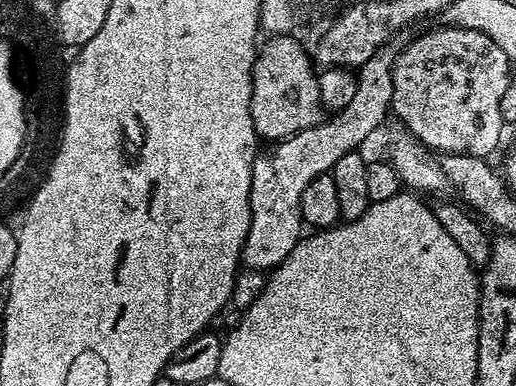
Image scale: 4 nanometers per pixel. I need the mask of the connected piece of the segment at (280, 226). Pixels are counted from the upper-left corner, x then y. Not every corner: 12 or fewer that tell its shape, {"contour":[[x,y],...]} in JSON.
{"contour":[[392,47],[356,69],[355,98],[258,151],[246,269],[303,238],[301,199],[393,106]]}

